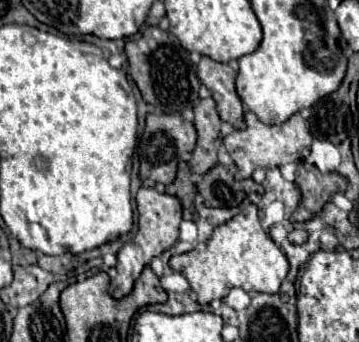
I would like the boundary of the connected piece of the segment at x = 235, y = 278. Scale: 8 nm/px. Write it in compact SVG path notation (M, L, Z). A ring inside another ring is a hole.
M250 204L224 226L218 226L206 248L172 256L170 268L186 276L192 290L198 294L198 304L210 304L216 298L226 298L228 292L236 286L244 288L246 292L256 290L266 294L278 294L290 266L282 250L262 230L258 220L258 208Z

